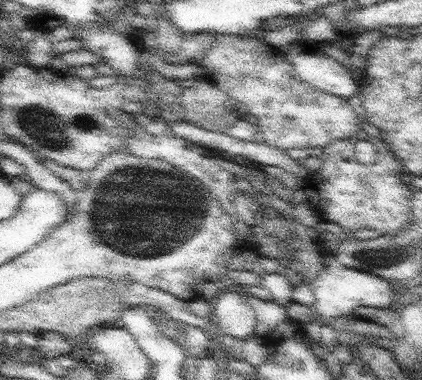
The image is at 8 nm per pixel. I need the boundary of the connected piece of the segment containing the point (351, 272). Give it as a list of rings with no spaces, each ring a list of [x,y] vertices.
[[[335,256],[325,264],[319,275],[312,281],[312,288],[316,296],[314,303],[313,321],[326,328],[331,319],[351,315],[355,309],[361,307],[389,308],[397,302],[398,291],[393,283],[380,275],[373,275],[368,271],[359,271],[343,265]]]

